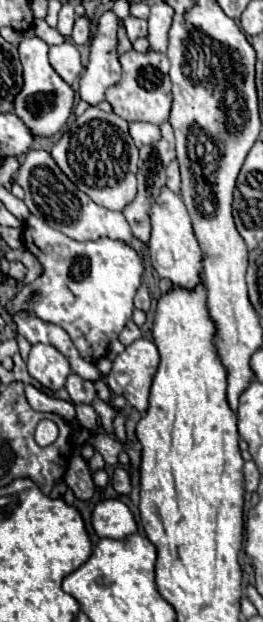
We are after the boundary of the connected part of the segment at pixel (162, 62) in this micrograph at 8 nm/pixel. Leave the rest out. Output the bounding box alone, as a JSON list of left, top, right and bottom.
[106,48,172,124]

